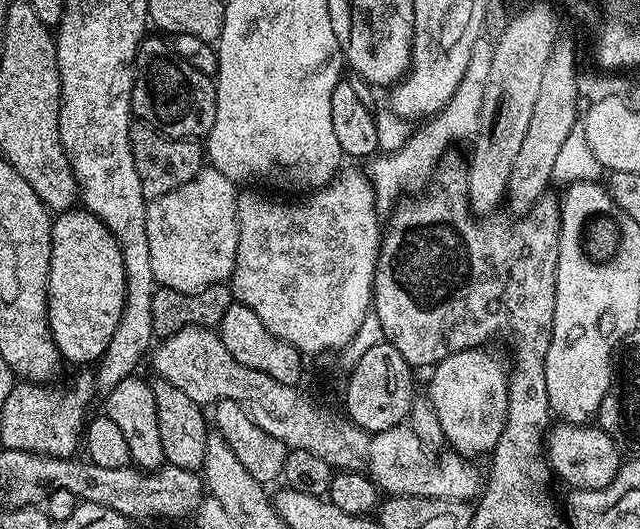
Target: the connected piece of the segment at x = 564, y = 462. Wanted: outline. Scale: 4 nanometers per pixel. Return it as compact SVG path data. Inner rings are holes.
M561 421L548 432L547 458L552 474L556 478L558 475L566 483L566 488L590 491L591 489L603 489L607 485L611 485L611 481L615 481L615 477L619 473L623 462L623 452L613 438L605 432L604 427L600 425L582 425Z

